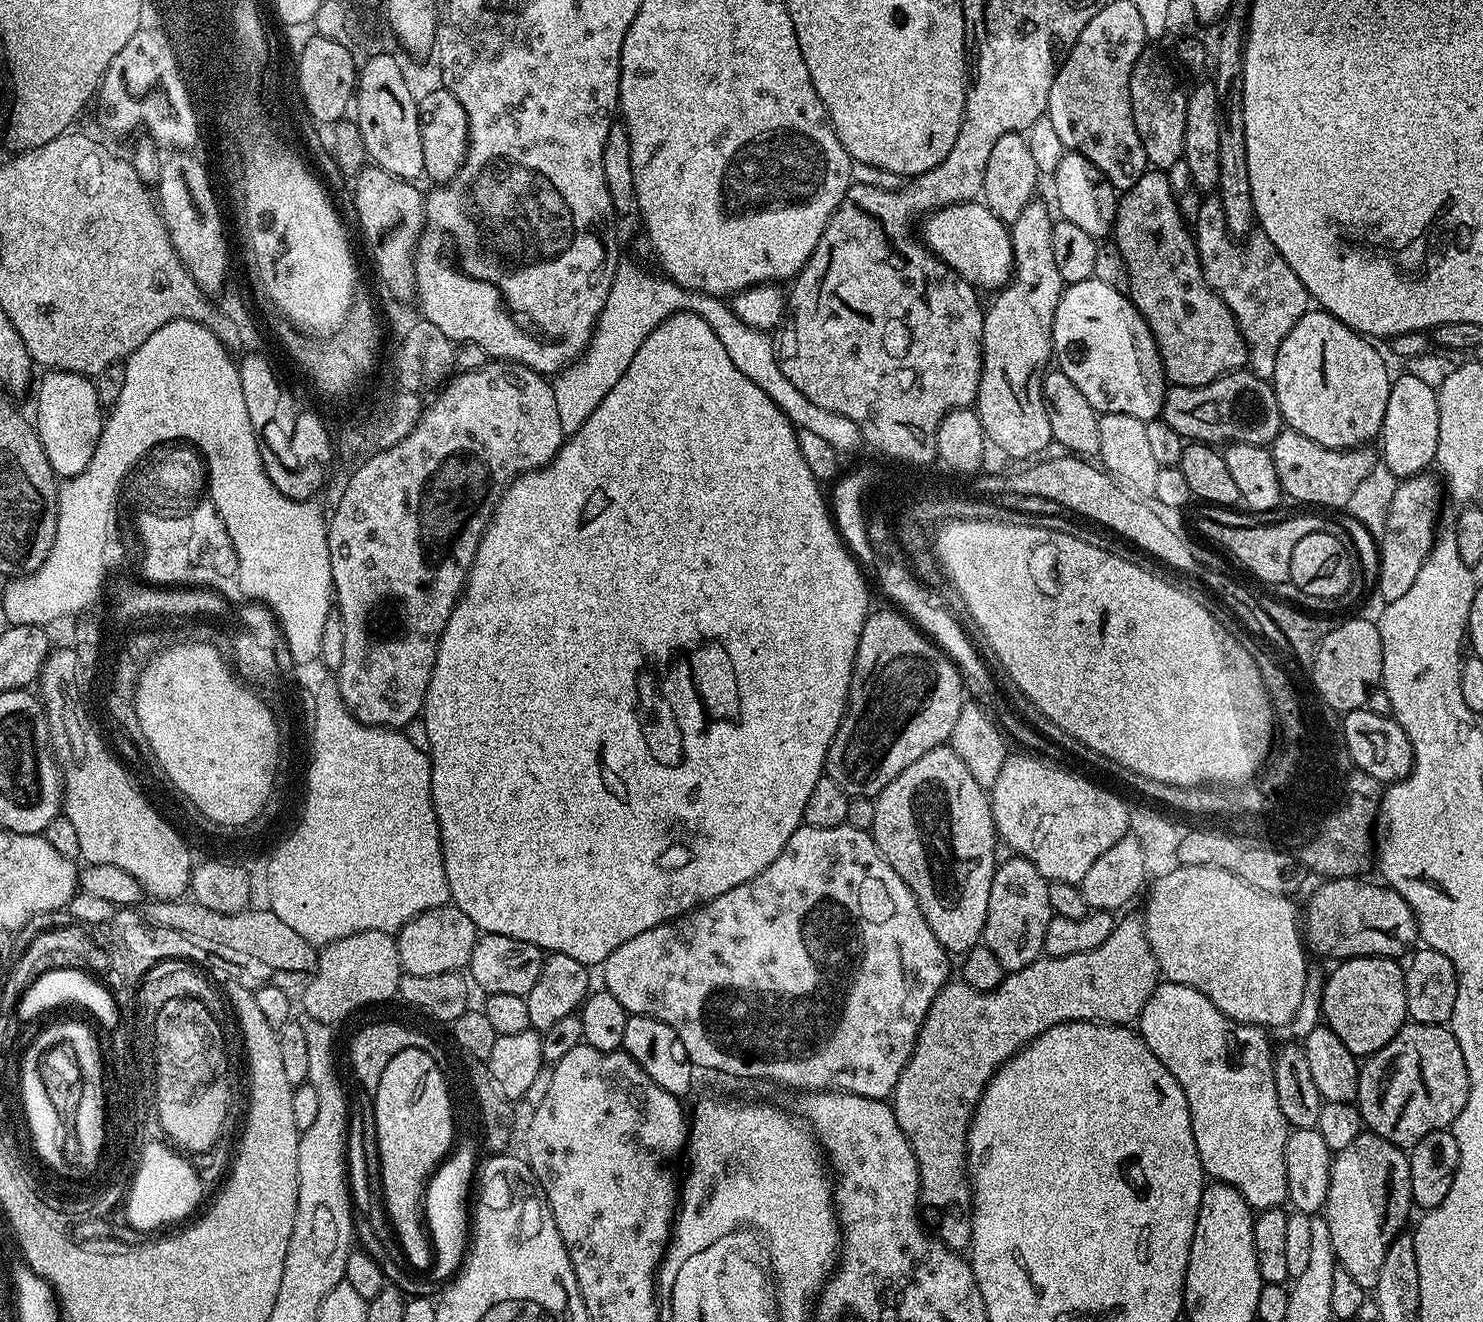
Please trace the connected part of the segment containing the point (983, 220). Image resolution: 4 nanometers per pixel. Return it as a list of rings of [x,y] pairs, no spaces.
[[[983,202],[947,204],[944,208],[935,209],[923,221],[923,224],[922,240],[928,251],[940,257],[949,268],[953,268],[973,288],[999,290],[1011,280],[1010,228],[988,209],[987,204]]]

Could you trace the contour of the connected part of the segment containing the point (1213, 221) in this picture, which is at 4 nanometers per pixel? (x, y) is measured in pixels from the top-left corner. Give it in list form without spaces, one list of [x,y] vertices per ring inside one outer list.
[[[1208,194],[1203,197],[1194,235],[1204,280],[1220,295],[1222,302],[1226,302],[1246,342],[1247,367],[1255,376],[1271,381],[1282,338],[1286,338],[1286,334],[1294,330],[1298,318],[1309,311],[1310,297],[1306,286],[1302,286],[1298,274],[1286,266],[1286,258],[1278,254],[1274,242],[1270,242],[1263,232],[1253,231],[1241,243],[1244,244],[1241,248],[1236,245],[1239,243],[1226,230],[1226,218],[1219,195]]]

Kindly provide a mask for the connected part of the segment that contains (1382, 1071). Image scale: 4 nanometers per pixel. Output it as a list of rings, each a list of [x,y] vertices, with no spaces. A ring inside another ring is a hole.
[[[1406,1022],[1398,1030],[1398,1034],[1394,1034],[1394,1038],[1390,1038],[1390,1042],[1382,1046],[1382,1050],[1378,1050],[1360,1064],[1358,1094],[1354,1103],[1360,1109],[1367,1131],[1386,1138],[1386,1142],[1397,1144],[1399,1148],[1411,1150],[1426,1134],[1451,1129],[1458,1114],[1462,1114],[1462,1106],[1466,1106],[1467,1097],[1466,1062],[1462,1058],[1462,1050],[1458,1050],[1458,1042],[1451,1030],[1439,1024]]]

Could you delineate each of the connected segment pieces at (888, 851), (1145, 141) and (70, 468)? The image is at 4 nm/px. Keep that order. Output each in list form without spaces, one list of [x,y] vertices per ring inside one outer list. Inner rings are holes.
[[[941,746],[930,750],[926,754],[922,754],[922,758],[918,758],[918,762],[914,762],[911,766],[906,766],[906,770],[902,770],[902,774],[898,774],[898,778],[894,778],[894,782],[890,782],[881,790],[879,796],[875,797],[873,804],[876,805],[872,808],[870,831],[872,840],[876,844],[876,849],[880,851],[880,856],[887,864],[894,866],[894,874],[898,874],[898,878],[902,878],[902,882],[906,882],[906,886],[910,886],[910,890],[922,910],[922,918],[926,918],[926,926],[930,926],[930,930],[934,930],[934,938],[938,938],[941,946],[949,954],[969,952],[973,946],[981,943],[984,935],[986,910],[990,902],[990,886],[998,867],[998,859],[996,860],[998,837],[996,827],[994,826],[994,818],[992,817],[992,802],[989,793],[984,791],[973,774],[970,774],[970,769],[966,766],[966,762],[955,753],[954,749],[949,746]]]
[[[1148,46],[1145,47],[1144,53],[1138,58],[1138,62],[1134,62],[1134,70],[1130,74],[1130,106],[1132,107],[1132,113],[1134,114],[1134,126],[1138,130],[1138,138],[1142,138],[1142,150],[1146,150],[1146,158],[1148,159],[1149,165],[1156,170],[1169,170],[1175,164],[1179,165],[1181,163],[1184,154],[1184,139],[1186,138],[1186,102],[1188,97],[1186,95],[1185,89],[1180,89],[1180,84],[1176,81],[1176,76],[1172,73],[1172,68],[1168,65],[1168,60],[1160,52],[1155,52],[1155,47]]]
[[[48,370],[43,375],[40,389],[36,392],[35,430],[57,477],[77,476],[86,470],[86,466],[90,466],[90,458],[94,458],[98,438],[104,429],[105,409],[101,408],[89,377],[59,370]]]

